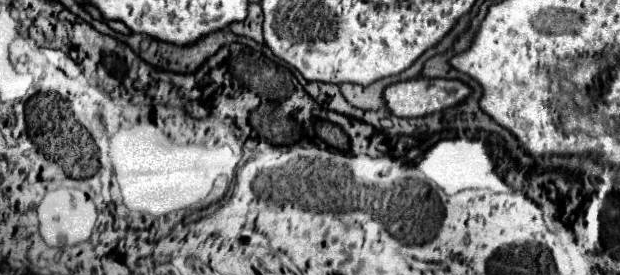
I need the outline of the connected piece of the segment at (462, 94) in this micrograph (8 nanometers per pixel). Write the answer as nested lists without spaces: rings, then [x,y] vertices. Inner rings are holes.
[[[410,79],[384,89],[384,101],[396,117],[426,117],[458,105],[470,95],[470,87],[450,79]]]

